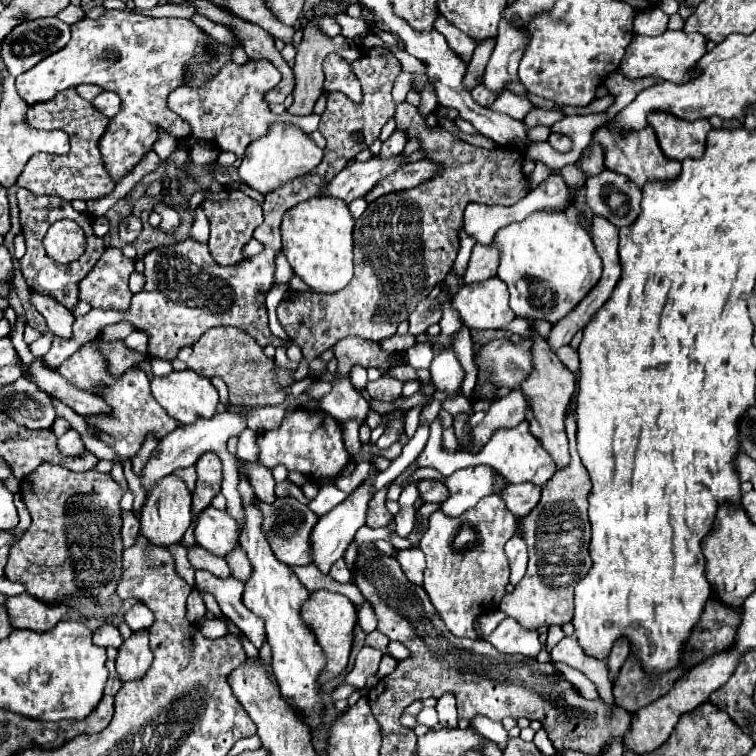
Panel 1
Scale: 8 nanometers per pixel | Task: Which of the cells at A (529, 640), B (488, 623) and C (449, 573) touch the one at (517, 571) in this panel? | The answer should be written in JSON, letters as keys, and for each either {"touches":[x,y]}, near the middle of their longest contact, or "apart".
{"A":"apart","B":"apart","C":{"touches":[506,554]}}

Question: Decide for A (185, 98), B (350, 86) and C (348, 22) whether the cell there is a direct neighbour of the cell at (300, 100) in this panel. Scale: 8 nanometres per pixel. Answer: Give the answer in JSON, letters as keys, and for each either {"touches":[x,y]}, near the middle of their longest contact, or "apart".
{"A":{"touches":[298,115]},"B":{"touches":[324,59]},"C":{"touches":[346,37]}}

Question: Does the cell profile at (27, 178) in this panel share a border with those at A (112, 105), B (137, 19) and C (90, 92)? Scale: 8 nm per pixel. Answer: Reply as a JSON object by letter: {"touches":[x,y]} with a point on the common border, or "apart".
{"A":{"touches":[99,110]},"B":{"touches":[101,156]},"C":{"touches":[81,96]}}

